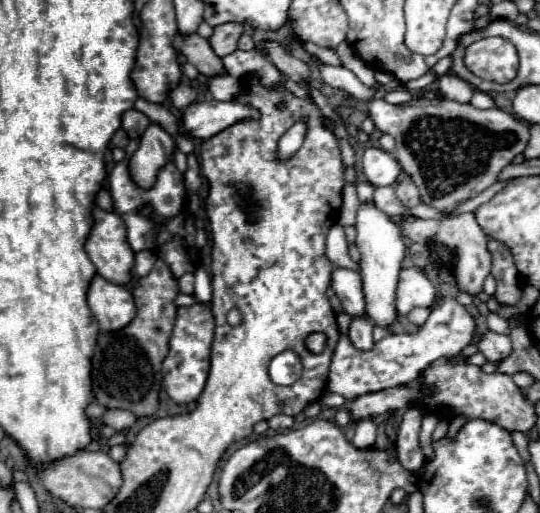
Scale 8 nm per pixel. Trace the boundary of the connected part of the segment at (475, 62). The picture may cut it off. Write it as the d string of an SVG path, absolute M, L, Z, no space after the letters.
M483 38L465 52L465 66L479 78L491 82L511 82L517 74L517 50L505 38Z

